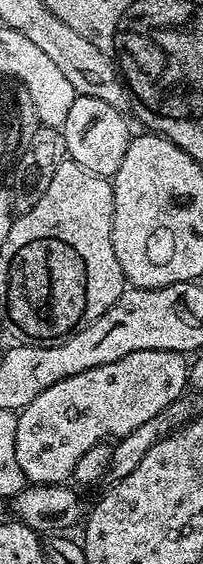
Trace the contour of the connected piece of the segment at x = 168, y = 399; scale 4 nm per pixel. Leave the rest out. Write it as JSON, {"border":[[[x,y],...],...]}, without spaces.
{"border":[[[155,349],[132,351],[132,355],[124,355],[124,359],[116,359],[116,363],[104,363],[100,367],[92,367],[80,375],[72,375],[67,381],[52,383],[52,387],[48,387],[48,391],[40,391],[40,395],[36,395],[36,399],[32,399],[32,403],[28,403],[28,407],[24,407],[18,413],[18,422],[16,423],[16,463],[20,463],[20,471],[24,474],[29,484],[61,485],[69,482],[73,478],[74,468],[80,463],[80,459],[84,459],[84,455],[88,455],[88,451],[92,451],[92,447],[96,447],[100,443],[109,442],[111,440],[109,437],[119,439],[132,431],[136,431],[136,427],[140,427],[143,423],[148,423],[148,419],[152,419],[152,415],[160,415],[160,411],[164,411],[168,406],[173,405],[175,401],[183,396],[182,392],[187,392],[187,389],[187,358],[180,353],[156,351]]]}

